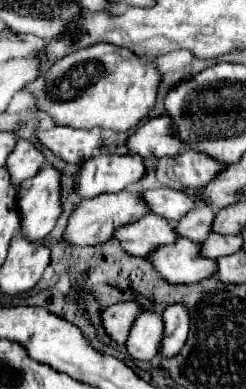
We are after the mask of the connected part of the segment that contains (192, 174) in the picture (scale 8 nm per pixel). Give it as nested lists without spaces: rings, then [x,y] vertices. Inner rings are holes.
[[[189,149],[181,155],[175,155],[173,159],[159,159],[155,175],[167,187],[177,187],[181,191],[201,191],[221,171],[225,171],[225,167],[225,163],[213,157]]]

